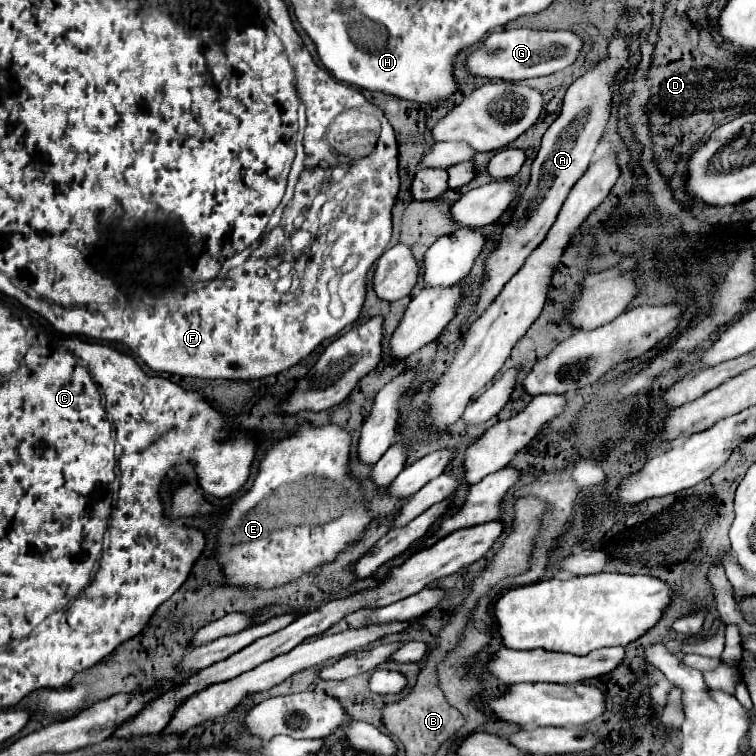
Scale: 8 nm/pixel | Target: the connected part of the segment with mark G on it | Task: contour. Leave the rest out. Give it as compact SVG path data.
M503 30L487 36L477 48L465 58L465 68L471 76L481 76L489 80L521 82L527 78L549 76L557 70L571 66L581 50L583 42L573 32L543 32L543 30Z

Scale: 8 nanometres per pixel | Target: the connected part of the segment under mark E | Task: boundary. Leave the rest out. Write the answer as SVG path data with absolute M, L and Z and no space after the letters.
M301 424L293 438L283 440L267 450L251 490L229 506L221 524L217 558L223 562L229 584L251 584L259 588L281 586L331 562L343 548L361 538L363 528L373 516L363 504L359 484L353 482L345 472L347 462L349 434L335 424L323 428Z

